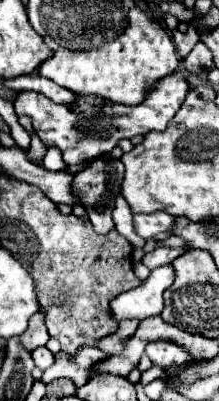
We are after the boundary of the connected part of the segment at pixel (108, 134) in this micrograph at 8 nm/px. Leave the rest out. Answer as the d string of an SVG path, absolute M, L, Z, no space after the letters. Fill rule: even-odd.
M181 72L161 78L147 92L141 104L123 106L117 102L107 102L95 96L77 96L75 102L57 104L39 92L19 92L17 98L17 116L29 116L33 122L33 132L41 138L47 148L59 148L63 154L63 162L67 166L85 164L91 158L111 152L119 140L133 138L137 134L147 134L151 130L165 130L169 120L175 116L183 98L189 92L189 84Z

